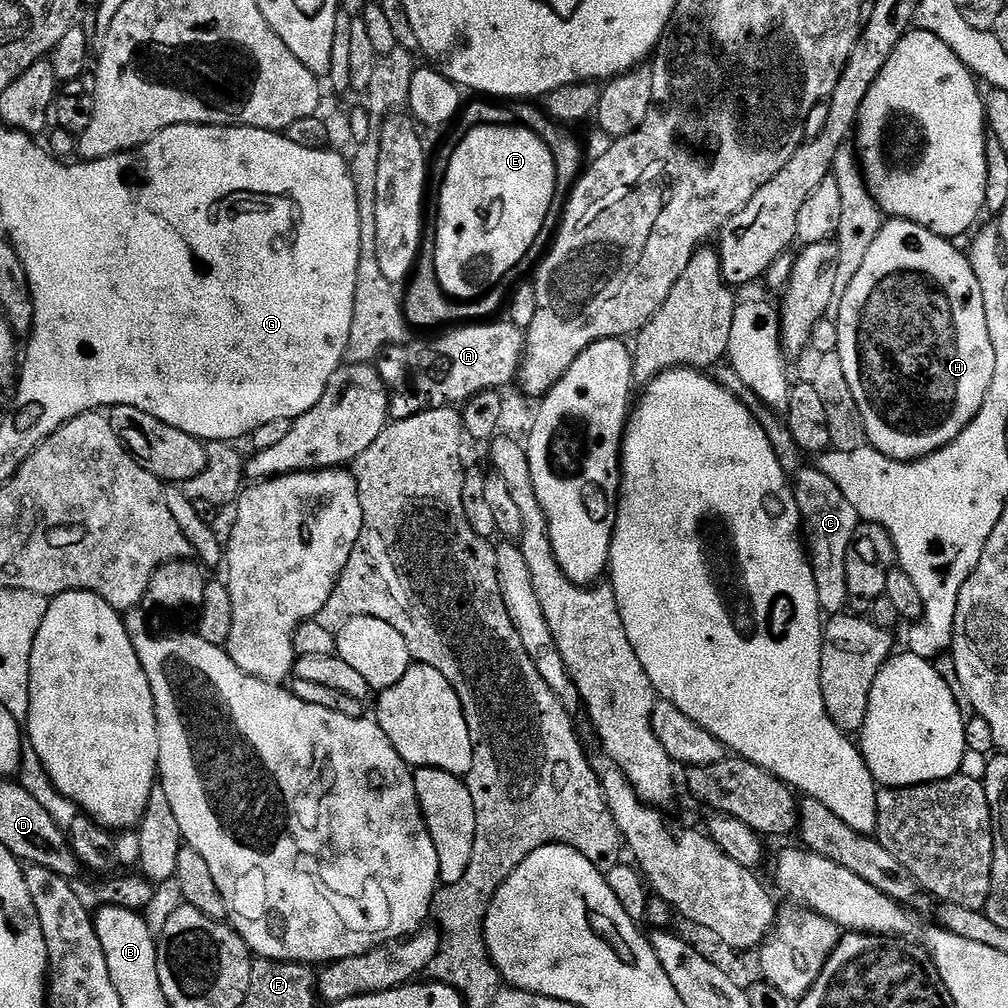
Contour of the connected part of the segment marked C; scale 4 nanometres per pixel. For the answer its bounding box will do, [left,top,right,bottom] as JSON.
[794,466,862,614]

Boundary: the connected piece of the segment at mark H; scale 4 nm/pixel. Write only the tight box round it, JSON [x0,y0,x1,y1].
[835,219,994,460]

